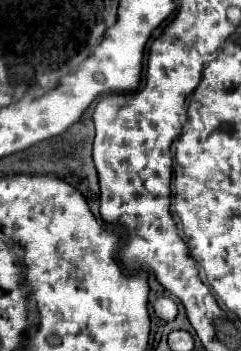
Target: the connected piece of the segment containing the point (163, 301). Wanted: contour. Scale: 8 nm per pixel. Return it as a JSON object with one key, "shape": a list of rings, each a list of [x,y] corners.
{"shape":[[[167,296],[157,298],[157,302],[153,304],[153,310],[163,320],[173,320],[177,316],[177,304],[171,298],[167,298]]]}

